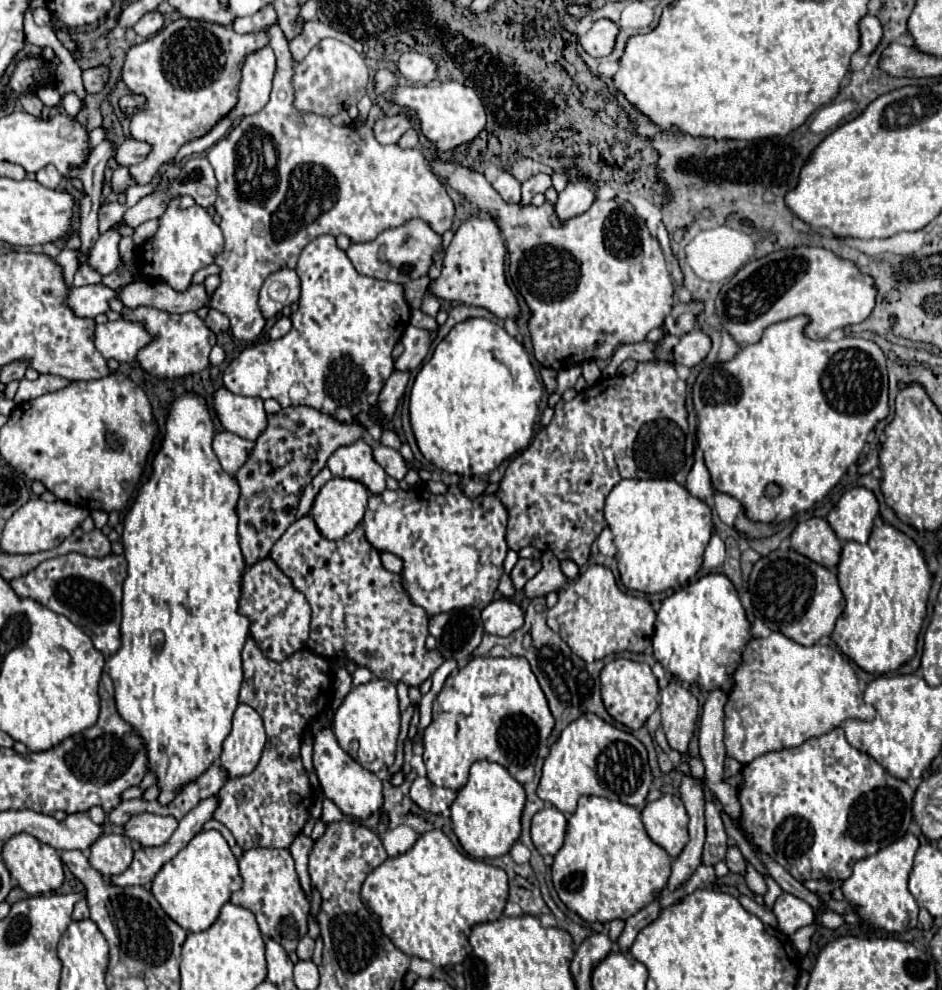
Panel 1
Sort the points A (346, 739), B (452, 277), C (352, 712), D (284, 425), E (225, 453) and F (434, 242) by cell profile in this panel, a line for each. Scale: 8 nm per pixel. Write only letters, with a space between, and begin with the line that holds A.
A C
B
D
E
F

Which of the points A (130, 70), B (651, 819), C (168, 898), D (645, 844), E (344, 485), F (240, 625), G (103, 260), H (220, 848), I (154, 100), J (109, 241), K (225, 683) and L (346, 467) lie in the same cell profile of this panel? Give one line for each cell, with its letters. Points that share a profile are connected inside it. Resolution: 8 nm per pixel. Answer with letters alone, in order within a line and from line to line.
A I
B
C H
D
E
F K
G J
L

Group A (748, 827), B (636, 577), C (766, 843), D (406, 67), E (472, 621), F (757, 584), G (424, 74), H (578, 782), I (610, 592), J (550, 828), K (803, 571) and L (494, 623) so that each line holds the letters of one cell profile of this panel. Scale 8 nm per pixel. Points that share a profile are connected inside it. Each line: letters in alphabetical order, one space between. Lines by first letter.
A C
B
D G
E
F K
H
I
J
L

